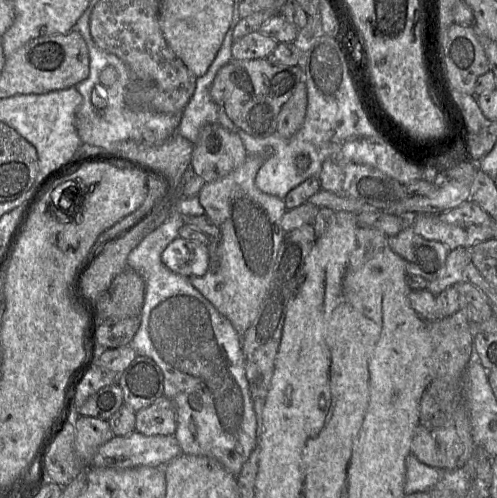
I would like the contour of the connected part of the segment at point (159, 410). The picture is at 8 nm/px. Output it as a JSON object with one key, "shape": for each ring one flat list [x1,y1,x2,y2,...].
{"shape":[[164,395,136,413,135,430,143,435,174,435,176,427,174,404]]}

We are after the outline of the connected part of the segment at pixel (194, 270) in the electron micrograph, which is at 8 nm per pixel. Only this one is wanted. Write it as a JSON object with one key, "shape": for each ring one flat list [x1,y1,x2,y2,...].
{"shape":[[178,236,162,252,161,261,174,273,200,277,208,269,208,246]]}

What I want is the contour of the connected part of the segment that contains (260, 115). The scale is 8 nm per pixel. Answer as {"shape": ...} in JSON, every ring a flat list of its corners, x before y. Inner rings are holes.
{"shape":[[266,58,232,59,232,73,226,87,222,105,235,126,253,137,267,137,276,132,277,116,290,99,301,80,301,68,275,66]]}

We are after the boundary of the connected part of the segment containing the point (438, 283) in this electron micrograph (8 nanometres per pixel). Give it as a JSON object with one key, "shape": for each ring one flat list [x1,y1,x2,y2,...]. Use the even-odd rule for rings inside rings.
{"shape":[[456,248,448,253,443,272,438,278,428,282,427,290,437,296,445,289,465,280,465,268,472,262,470,248]]}

